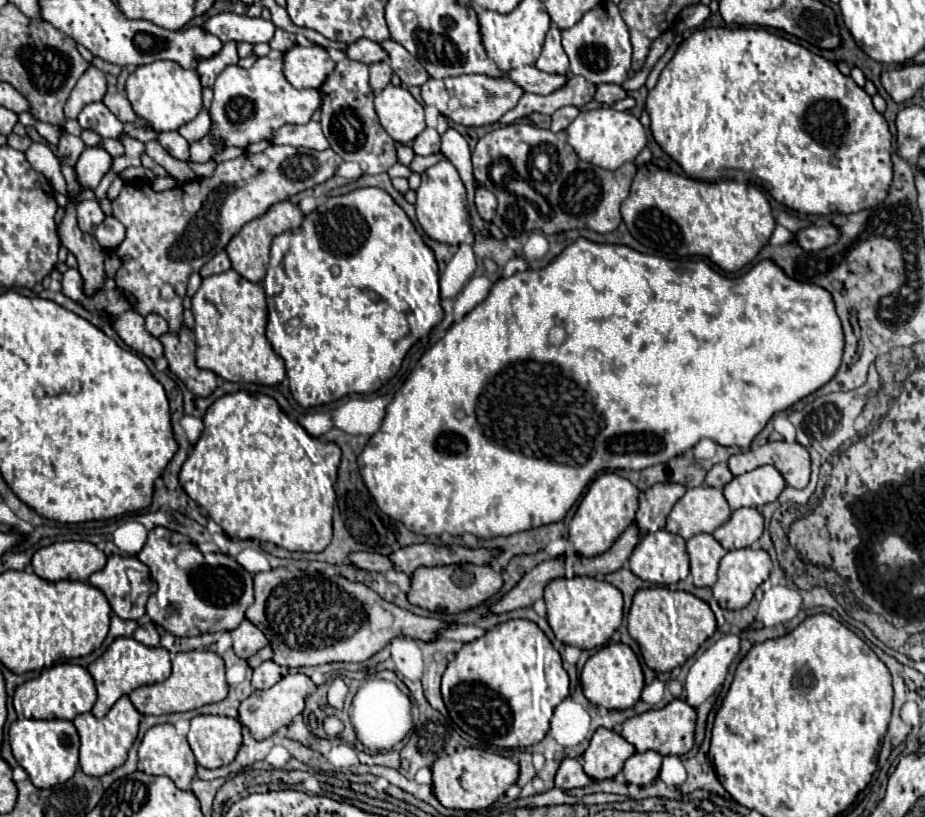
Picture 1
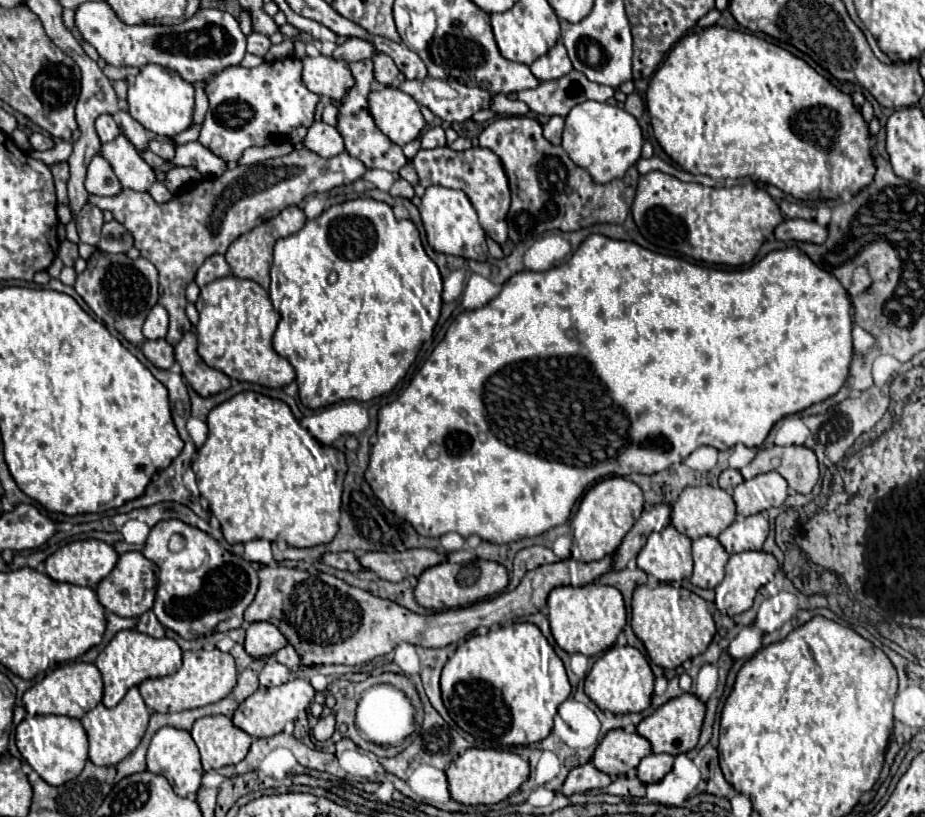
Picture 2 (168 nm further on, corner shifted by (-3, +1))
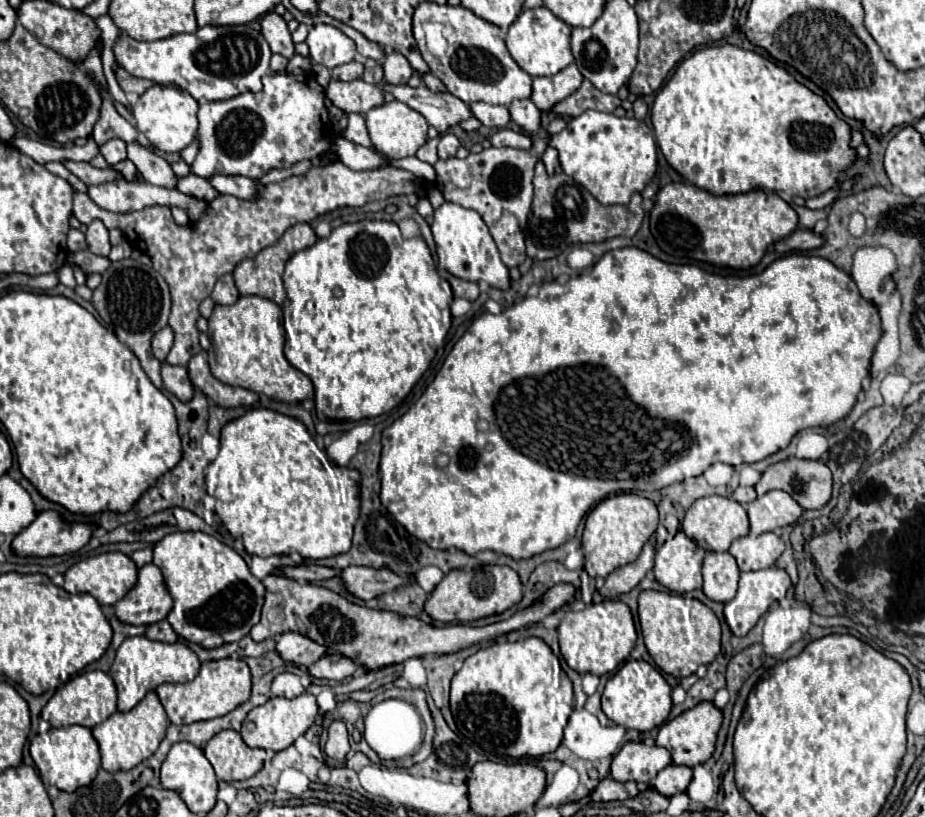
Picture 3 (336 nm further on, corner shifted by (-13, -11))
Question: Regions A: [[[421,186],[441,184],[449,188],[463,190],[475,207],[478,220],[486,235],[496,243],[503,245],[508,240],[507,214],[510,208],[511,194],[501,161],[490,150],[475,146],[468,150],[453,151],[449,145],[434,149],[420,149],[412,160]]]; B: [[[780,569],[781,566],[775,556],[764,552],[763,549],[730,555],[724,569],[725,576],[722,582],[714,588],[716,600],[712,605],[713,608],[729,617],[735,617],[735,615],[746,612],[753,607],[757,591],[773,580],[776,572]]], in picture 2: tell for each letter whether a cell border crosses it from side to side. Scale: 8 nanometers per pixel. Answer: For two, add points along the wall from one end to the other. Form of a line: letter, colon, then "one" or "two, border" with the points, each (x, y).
A: one
B: one

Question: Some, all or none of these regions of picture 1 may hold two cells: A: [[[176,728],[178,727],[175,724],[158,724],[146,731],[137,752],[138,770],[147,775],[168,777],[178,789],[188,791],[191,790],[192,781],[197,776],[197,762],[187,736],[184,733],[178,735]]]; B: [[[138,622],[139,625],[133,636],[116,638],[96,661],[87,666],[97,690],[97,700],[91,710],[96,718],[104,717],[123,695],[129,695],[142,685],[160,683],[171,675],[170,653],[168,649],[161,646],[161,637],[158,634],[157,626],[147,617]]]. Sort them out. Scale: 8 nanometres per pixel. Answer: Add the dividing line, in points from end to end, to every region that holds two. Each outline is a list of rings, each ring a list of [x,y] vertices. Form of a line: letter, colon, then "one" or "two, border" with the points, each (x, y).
A: one
B: two, border (133, 635), (139, 642), (148, 646), (160, 646)

